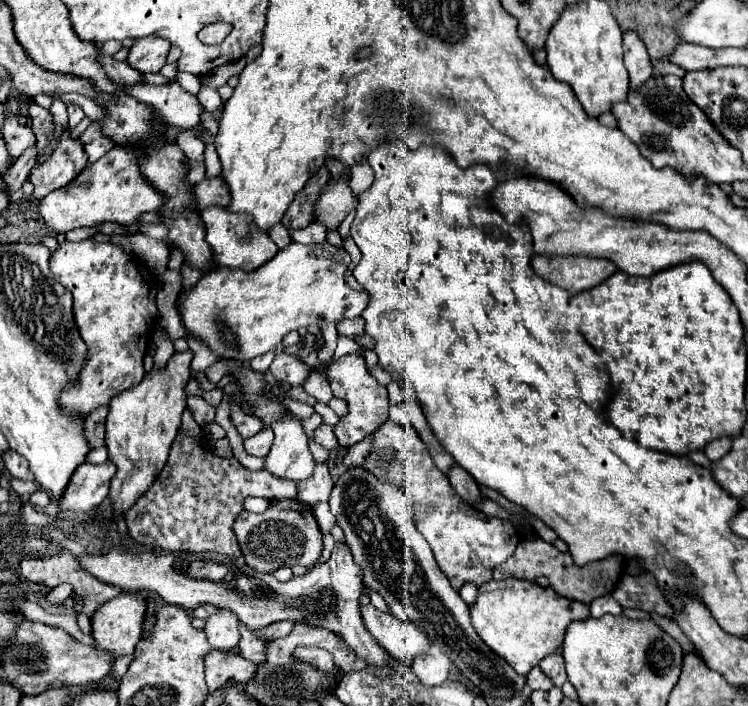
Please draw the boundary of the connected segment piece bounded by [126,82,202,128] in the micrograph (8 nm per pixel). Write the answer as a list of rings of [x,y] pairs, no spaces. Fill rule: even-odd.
[[[170,82],[164,86],[136,84],[136,88],[126,88],[126,94],[152,106],[156,116],[166,120],[166,124],[170,126],[192,128],[200,122],[202,106],[198,98],[186,92],[178,82]]]

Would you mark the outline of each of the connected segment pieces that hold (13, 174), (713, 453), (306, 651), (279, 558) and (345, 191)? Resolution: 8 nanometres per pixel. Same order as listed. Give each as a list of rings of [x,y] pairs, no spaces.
[[[36,144],[30,146],[30,148],[26,148],[26,150],[22,152],[22,156],[16,160],[16,164],[10,168],[10,172],[4,176],[4,180],[6,180],[8,188],[10,188],[10,194],[16,192],[16,190],[24,184],[24,180],[30,176],[30,170],[32,170],[34,164],[36,164],[36,156],[38,156],[36,152],[38,152]]]
[[[720,438],[720,440],[714,440],[712,444],[708,444],[708,448],[704,450],[704,454],[708,456],[708,460],[720,460],[724,454],[728,454],[732,446],[732,440],[730,438]]]
[[[296,648],[294,650],[294,660],[302,660],[306,664],[310,664],[312,668],[316,668],[318,672],[332,672],[334,670],[334,660],[332,660],[332,654],[330,652],[324,652],[320,648]]]
[[[276,500],[262,514],[242,512],[234,522],[234,532],[246,564],[256,572],[274,572],[282,566],[312,568],[322,554],[322,532],[312,508],[300,500]]]
[[[332,178],[316,204],[316,220],[326,224],[328,230],[334,230],[340,226],[340,222],[348,216],[350,210],[356,210],[356,206],[358,200],[350,190],[348,180]]]

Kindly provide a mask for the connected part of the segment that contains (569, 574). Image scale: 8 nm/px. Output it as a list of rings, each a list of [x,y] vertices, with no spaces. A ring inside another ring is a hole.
[[[530,536],[530,538],[520,540],[516,552],[506,562],[502,562],[500,566],[494,568],[494,580],[504,580],[504,578],[536,580],[536,578],[544,576],[544,578],[548,578],[550,586],[560,596],[568,596],[572,600],[580,600],[582,604],[590,604],[592,600],[596,600],[600,596],[608,596],[616,588],[616,582],[620,580],[620,566],[622,566],[620,556],[610,556],[600,562],[576,566],[568,552],[556,550],[552,544],[544,542],[538,536]]]

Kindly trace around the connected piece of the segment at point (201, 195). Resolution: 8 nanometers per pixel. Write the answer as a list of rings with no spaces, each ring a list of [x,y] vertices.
[[[222,176],[216,178],[204,178],[198,186],[194,186],[198,210],[204,210],[208,206],[228,206],[230,204],[230,190]]]

